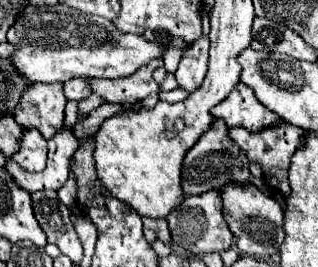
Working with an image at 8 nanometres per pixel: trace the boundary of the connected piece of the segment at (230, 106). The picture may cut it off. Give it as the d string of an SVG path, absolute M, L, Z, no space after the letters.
M237 82L237 86L231 90L231 94L211 108L213 118L225 120L225 124L247 128L249 132L259 132L275 122L279 122L279 116L271 112L269 108L263 108L251 88L247 88L243 82Z

